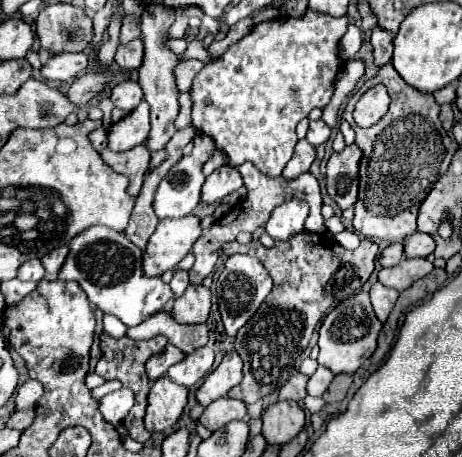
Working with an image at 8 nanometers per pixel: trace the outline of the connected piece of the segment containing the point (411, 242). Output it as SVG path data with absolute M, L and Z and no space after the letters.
M414 232L404 240L404 254L408 258L420 258L432 252L434 252L434 240L424 232Z

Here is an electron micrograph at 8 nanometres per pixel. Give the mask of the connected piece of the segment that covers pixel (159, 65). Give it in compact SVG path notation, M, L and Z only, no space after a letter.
M148 4L144 14L142 14L142 42L144 42L144 60L140 66L140 88L144 90L144 98L150 104L150 136L148 136L148 148L160 150L170 142L172 134L176 132L174 120L178 116L178 88L176 88L176 78L174 78L174 68L180 62L180 56L174 54L168 48L168 30L174 24L174 10L166 10L162 4Z

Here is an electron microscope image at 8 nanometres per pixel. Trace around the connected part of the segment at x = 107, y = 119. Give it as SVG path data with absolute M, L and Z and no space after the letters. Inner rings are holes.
M103 98L99 101L98 107L103 112L103 127L109 128L110 124L113 123L113 120L111 118L112 110L114 108L114 105L112 104L110 99Z

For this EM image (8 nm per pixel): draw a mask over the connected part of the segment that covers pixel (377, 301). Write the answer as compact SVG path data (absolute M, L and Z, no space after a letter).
M376 282L370 288L370 300L372 300L374 312L376 312L376 316L378 316L380 322L388 320L388 314L392 312L396 298L398 298L398 292L394 288L388 288L388 286L380 284L380 282Z

